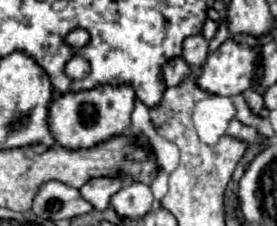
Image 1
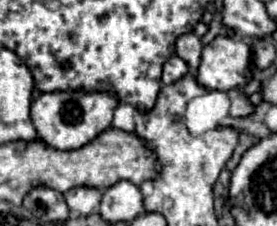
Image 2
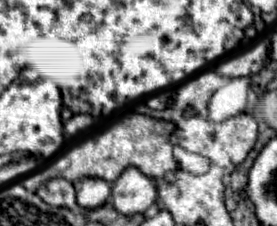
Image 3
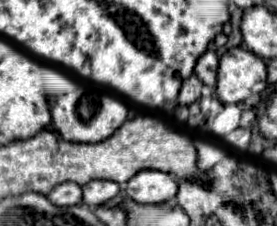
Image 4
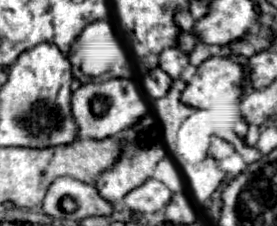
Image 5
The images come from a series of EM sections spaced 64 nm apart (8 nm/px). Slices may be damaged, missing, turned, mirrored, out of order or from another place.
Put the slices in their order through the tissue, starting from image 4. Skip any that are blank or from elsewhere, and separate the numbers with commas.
4, 3, 2, 1, 5

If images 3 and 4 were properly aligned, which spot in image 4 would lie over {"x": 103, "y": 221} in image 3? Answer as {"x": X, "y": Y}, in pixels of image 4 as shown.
{"x": 118, "y": 214}

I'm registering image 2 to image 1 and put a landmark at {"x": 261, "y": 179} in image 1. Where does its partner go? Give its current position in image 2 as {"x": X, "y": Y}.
{"x": 249, "y": 177}

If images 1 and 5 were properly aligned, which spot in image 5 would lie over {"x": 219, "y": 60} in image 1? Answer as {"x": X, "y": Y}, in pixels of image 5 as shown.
{"x": 208, "y": 73}

